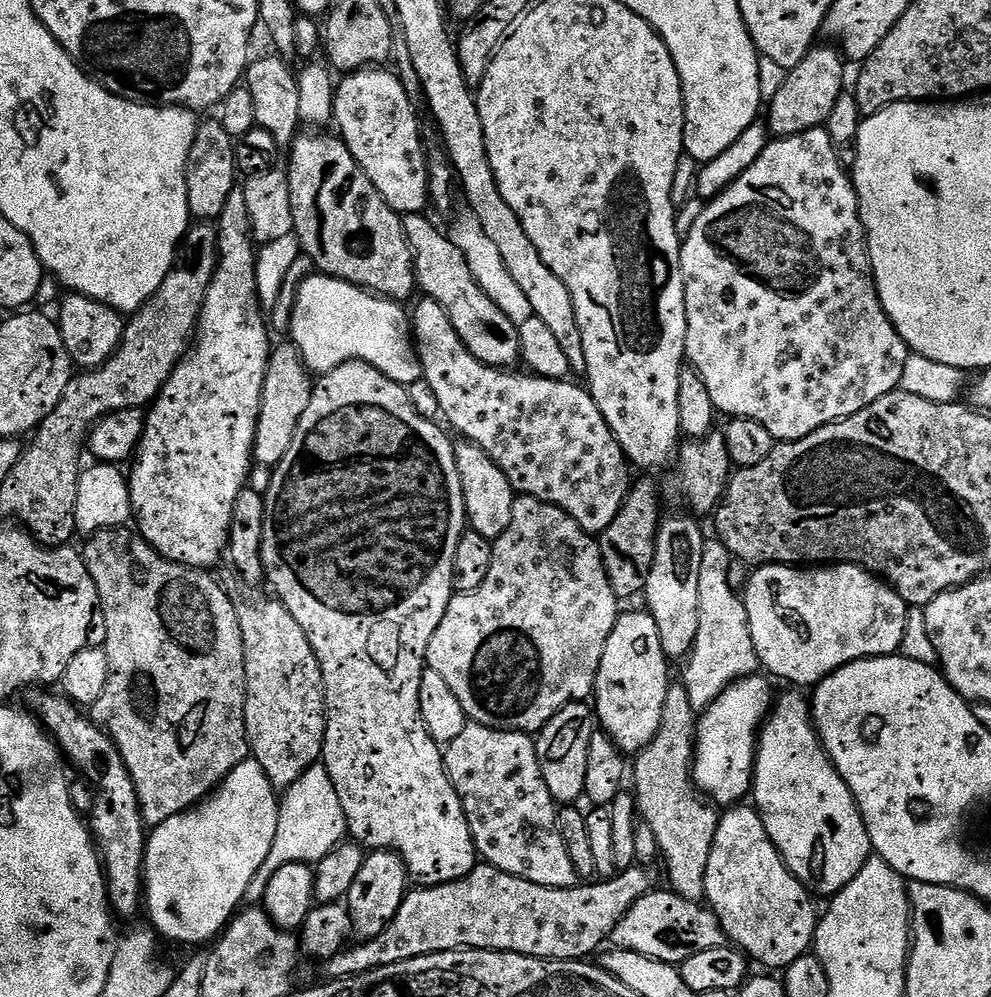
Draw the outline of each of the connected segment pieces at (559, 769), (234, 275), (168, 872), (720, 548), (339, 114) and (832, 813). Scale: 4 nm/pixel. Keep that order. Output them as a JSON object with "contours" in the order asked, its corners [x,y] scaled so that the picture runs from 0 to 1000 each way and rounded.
{"contours":[[[[592,705],[573,706],[540,739],[543,768],[555,792],[557,801],[565,808],[577,808],[581,801],[589,798],[591,788],[591,760],[595,756],[595,740],[602,734],[603,726],[599,714]]],[[[239,187],[228,202],[228,208],[224,210],[224,215],[220,222],[220,241],[222,244],[222,264],[218,266],[218,274],[212,283],[212,291],[208,295],[208,303],[202,312],[202,324],[198,327],[198,336],[193,342],[192,348],[182,360],[178,370],[172,375],[172,379],[163,387],[163,391],[158,395],[148,410],[145,419],[145,434],[141,440],[141,446],[137,449],[137,455],[132,462],[133,474],[128,474],[127,480],[131,491],[131,504],[133,505],[133,517],[136,529],[139,531],[143,541],[148,546],[153,546],[169,562],[175,562],[181,566],[187,566],[193,570],[204,570],[207,572],[217,571],[217,566],[222,561],[227,561],[228,551],[231,549],[230,537],[234,527],[234,517],[236,516],[236,504],[240,495],[251,484],[250,476],[256,470],[254,452],[258,442],[258,432],[262,422],[262,408],[264,407],[264,387],[268,379],[270,370],[270,358],[274,356],[276,348],[275,342],[270,342],[272,329],[262,316],[264,310],[261,301],[258,300],[258,254],[259,246],[255,242],[254,229],[251,212],[248,211],[247,196],[245,188]]],[[[251,760],[236,768],[232,777],[201,806],[156,827],[145,852],[143,903],[147,915],[149,911],[149,919],[153,922],[151,927],[157,939],[165,943],[179,943],[182,947],[207,948],[221,940],[229,931],[230,924],[247,906],[246,898],[252,888],[252,881],[260,877],[264,865],[268,865],[268,857],[272,857],[282,819],[280,791],[274,789],[272,780],[268,780],[268,772],[264,772],[258,762]]],[[[725,540],[711,541],[708,552],[707,573],[704,576],[705,622],[704,635],[700,648],[696,653],[690,672],[688,685],[692,691],[696,708],[703,716],[709,714],[718,706],[720,700],[738,687],[741,683],[758,678],[766,671],[764,652],[761,650],[760,640],[757,638],[756,618],[753,616],[752,606],[746,595],[737,588],[736,574],[741,560],[733,552],[733,548]]],[[[376,66],[366,69],[362,72],[357,72],[348,75],[346,79],[339,85],[339,111],[337,113],[338,127],[343,127],[341,131],[342,139],[347,141],[347,145],[353,150],[353,154],[361,162],[361,166],[369,175],[369,179],[373,179],[373,183],[381,191],[381,195],[385,195],[385,199],[391,203],[399,213],[405,215],[424,215],[429,212],[428,208],[433,208],[434,198],[432,195],[432,165],[434,163],[433,157],[428,157],[428,144],[424,141],[424,120],[420,117],[420,108],[418,105],[417,97],[413,96],[408,88],[408,83],[404,81],[403,75],[399,71],[393,72],[383,66]]],[[[795,693],[799,694],[782,699],[779,713],[767,732],[757,798],[763,801],[761,809],[769,820],[769,828],[773,828],[773,837],[777,837],[777,845],[781,845],[786,853],[791,868],[810,885],[816,896],[828,895],[831,901],[839,901],[864,880],[866,873],[870,873],[877,859],[881,858],[880,846],[862,796],[858,796],[823,737],[816,703],[803,695],[806,693]]]]}

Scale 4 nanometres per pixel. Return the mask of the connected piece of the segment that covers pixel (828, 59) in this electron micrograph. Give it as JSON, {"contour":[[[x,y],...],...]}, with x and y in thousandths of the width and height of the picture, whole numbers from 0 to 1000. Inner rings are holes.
{"contour":[[[820,47],[819,51],[813,54],[813,58],[805,62],[805,66],[798,68],[789,82],[789,90],[785,90],[785,94],[781,94],[781,98],[774,101],[773,123],[780,137],[804,136],[822,128],[832,127],[838,118],[838,110],[842,110],[842,102],[846,102],[846,98],[853,95],[853,57],[843,47],[827,47]]]}

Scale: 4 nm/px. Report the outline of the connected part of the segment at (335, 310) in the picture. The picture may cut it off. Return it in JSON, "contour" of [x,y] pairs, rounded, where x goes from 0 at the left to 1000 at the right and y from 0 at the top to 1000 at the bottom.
{"contour":[[[316,275],[299,290],[299,306],[293,330],[294,344],[299,346],[307,366],[316,375],[326,375],[345,367],[350,361],[375,365],[399,385],[413,386],[428,380],[428,368],[414,340],[414,317],[401,302],[384,299],[360,285],[339,281],[335,277]]]}

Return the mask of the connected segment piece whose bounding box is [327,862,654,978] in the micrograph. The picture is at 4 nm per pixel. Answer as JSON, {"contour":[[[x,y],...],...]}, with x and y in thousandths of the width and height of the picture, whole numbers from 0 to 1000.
{"contour":[[[481,866],[479,873],[465,883],[417,890],[385,937],[356,946],[334,960],[330,978],[360,979],[426,957],[456,955],[460,951],[518,955],[551,964],[589,963],[596,960],[596,955],[604,956],[605,946],[617,940],[627,919],[644,901],[659,894],[655,872],[641,870],[606,882],[606,887],[589,885],[579,891],[556,891],[511,877],[497,867]]]}

